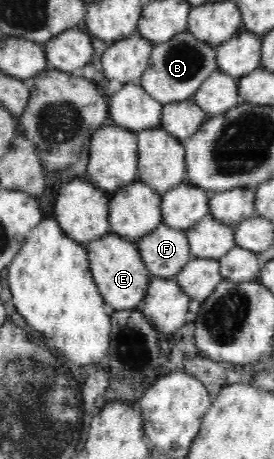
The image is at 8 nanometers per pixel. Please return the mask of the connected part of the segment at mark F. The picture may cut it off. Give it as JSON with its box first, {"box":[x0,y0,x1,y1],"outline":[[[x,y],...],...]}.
{"box":[137,224,191,279],"outline":[[[161,224],[137,239],[139,255],[152,277],[174,279],[191,259],[190,244],[184,230]]]}

